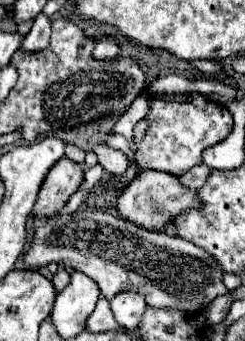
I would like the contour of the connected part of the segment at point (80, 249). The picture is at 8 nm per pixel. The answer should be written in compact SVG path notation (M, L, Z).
M90 207L78 209L76 215L50 217L40 225L28 253L24 253L24 263L30 269L44 269L50 263L58 263L68 271L82 271L94 277L106 299L118 291L134 291L152 307L176 307L188 313L196 313L218 295L228 293L214 257L204 249L180 237L148 231L128 219Z

